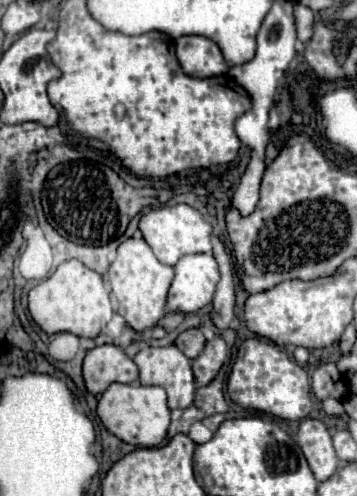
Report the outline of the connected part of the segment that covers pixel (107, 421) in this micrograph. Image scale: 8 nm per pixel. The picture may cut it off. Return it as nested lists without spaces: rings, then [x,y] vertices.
[[[110,384],[100,396],[96,408],[102,424],[122,442],[134,446],[160,446],[166,438],[170,426],[170,408],[166,404],[166,392],[160,386],[140,386],[136,384]]]

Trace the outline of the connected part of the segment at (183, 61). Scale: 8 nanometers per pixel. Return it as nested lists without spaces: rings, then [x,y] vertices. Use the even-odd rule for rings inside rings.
[[[182,36],[176,40],[176,56],[188,76],[210,78],[228,72],[228,64],[216,42],[204,36]]]

